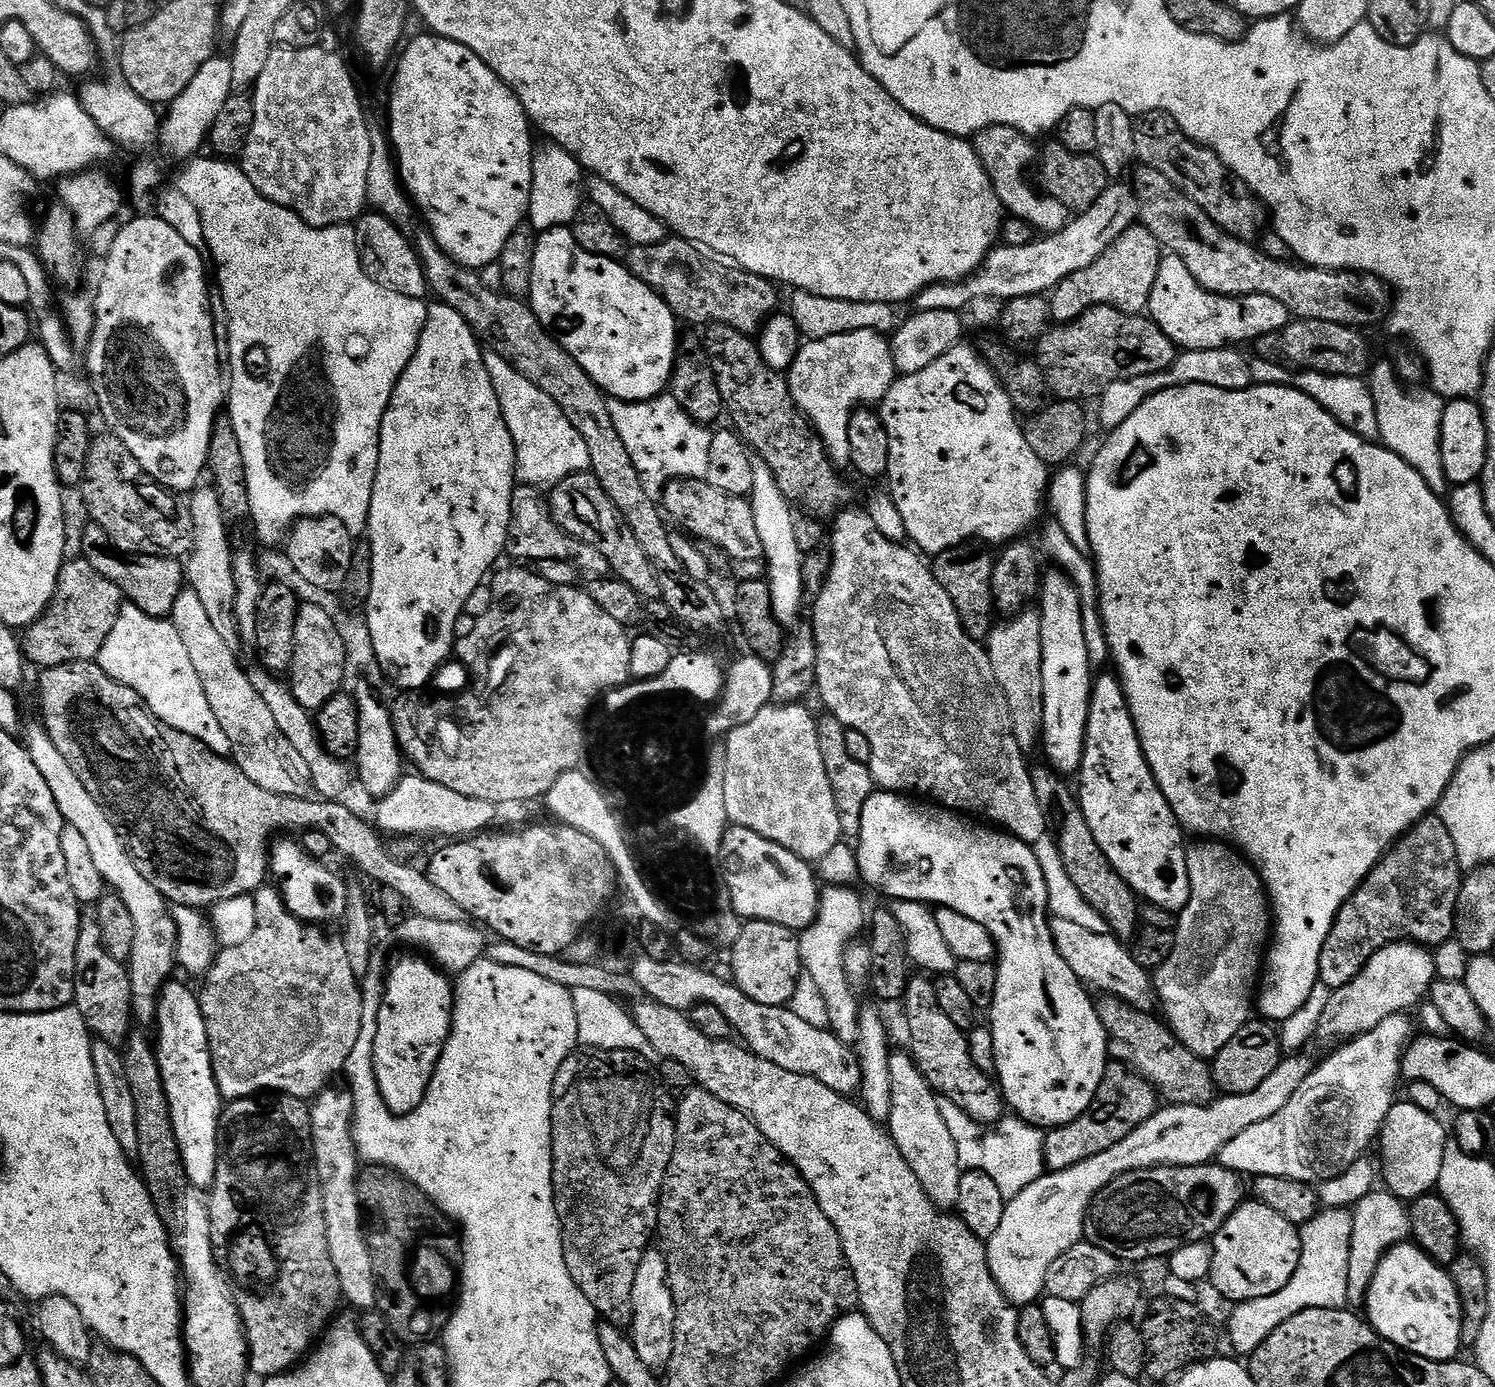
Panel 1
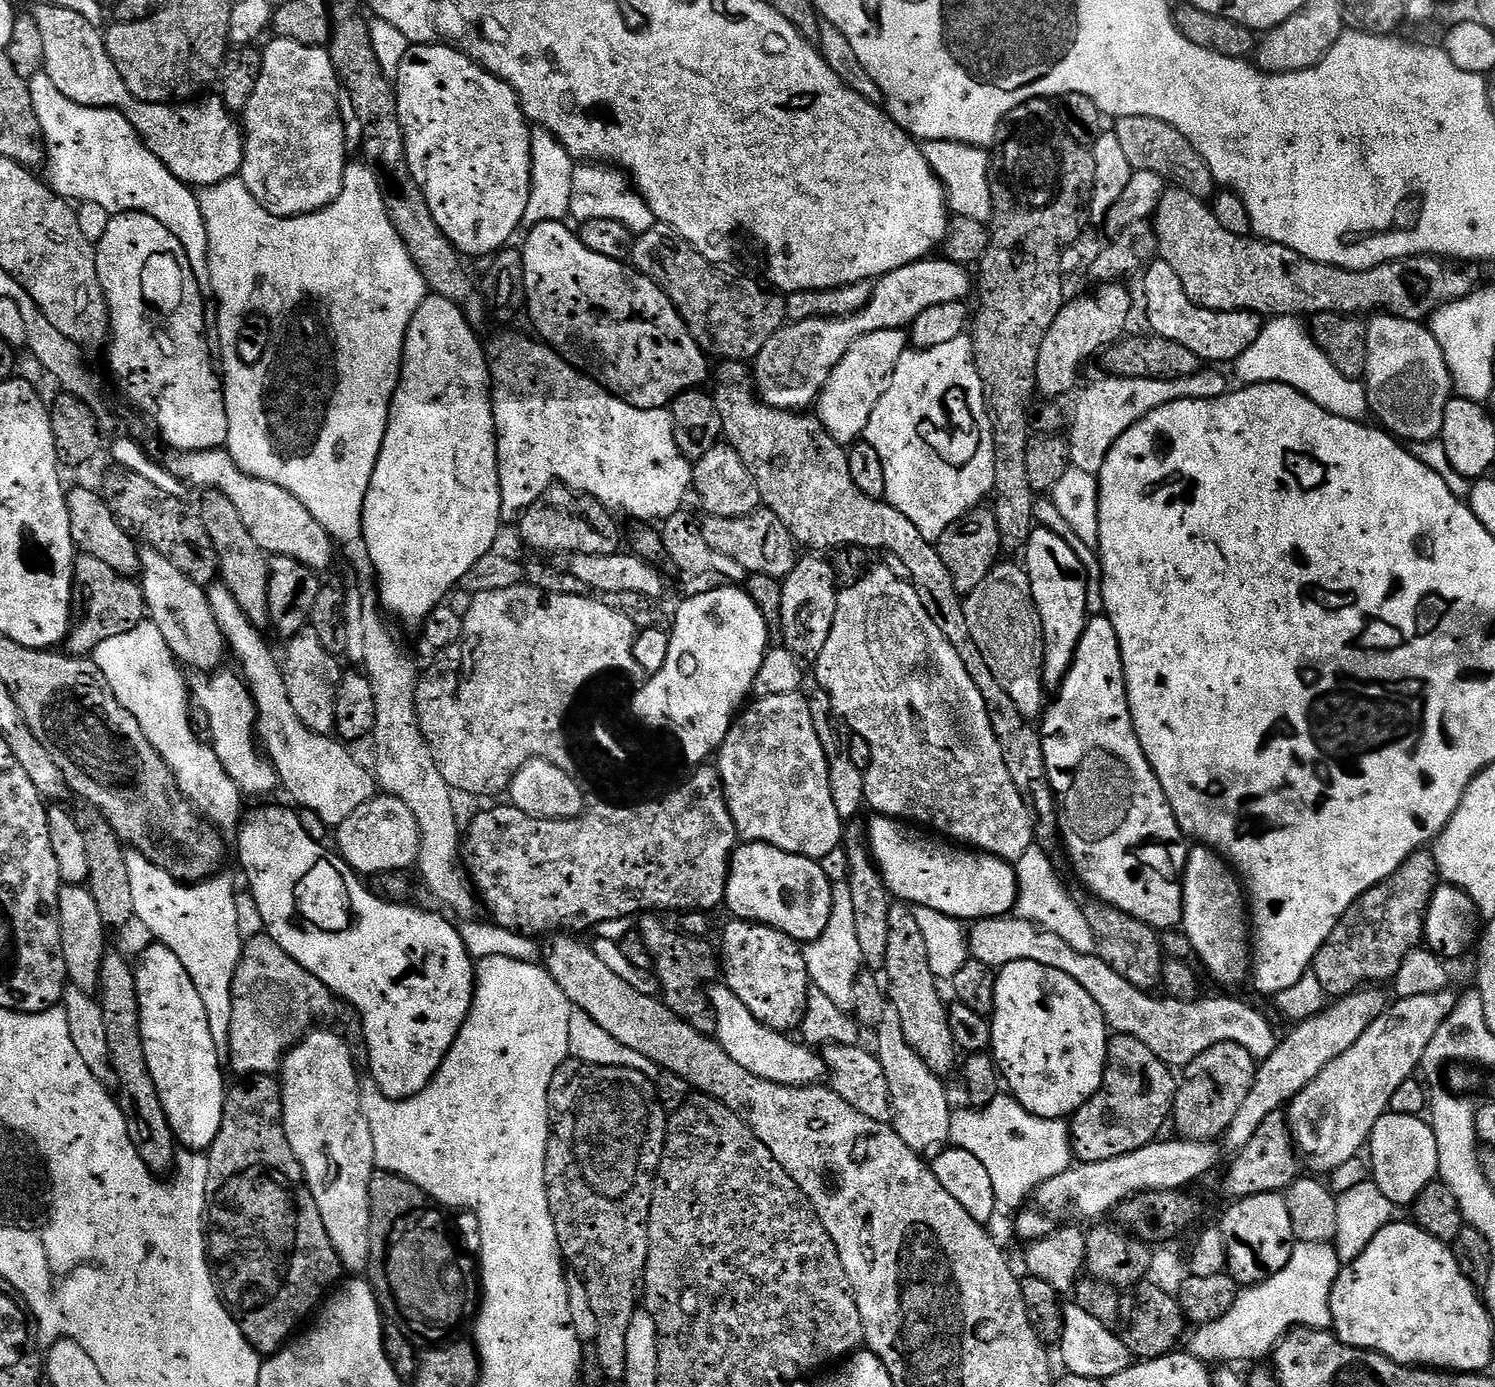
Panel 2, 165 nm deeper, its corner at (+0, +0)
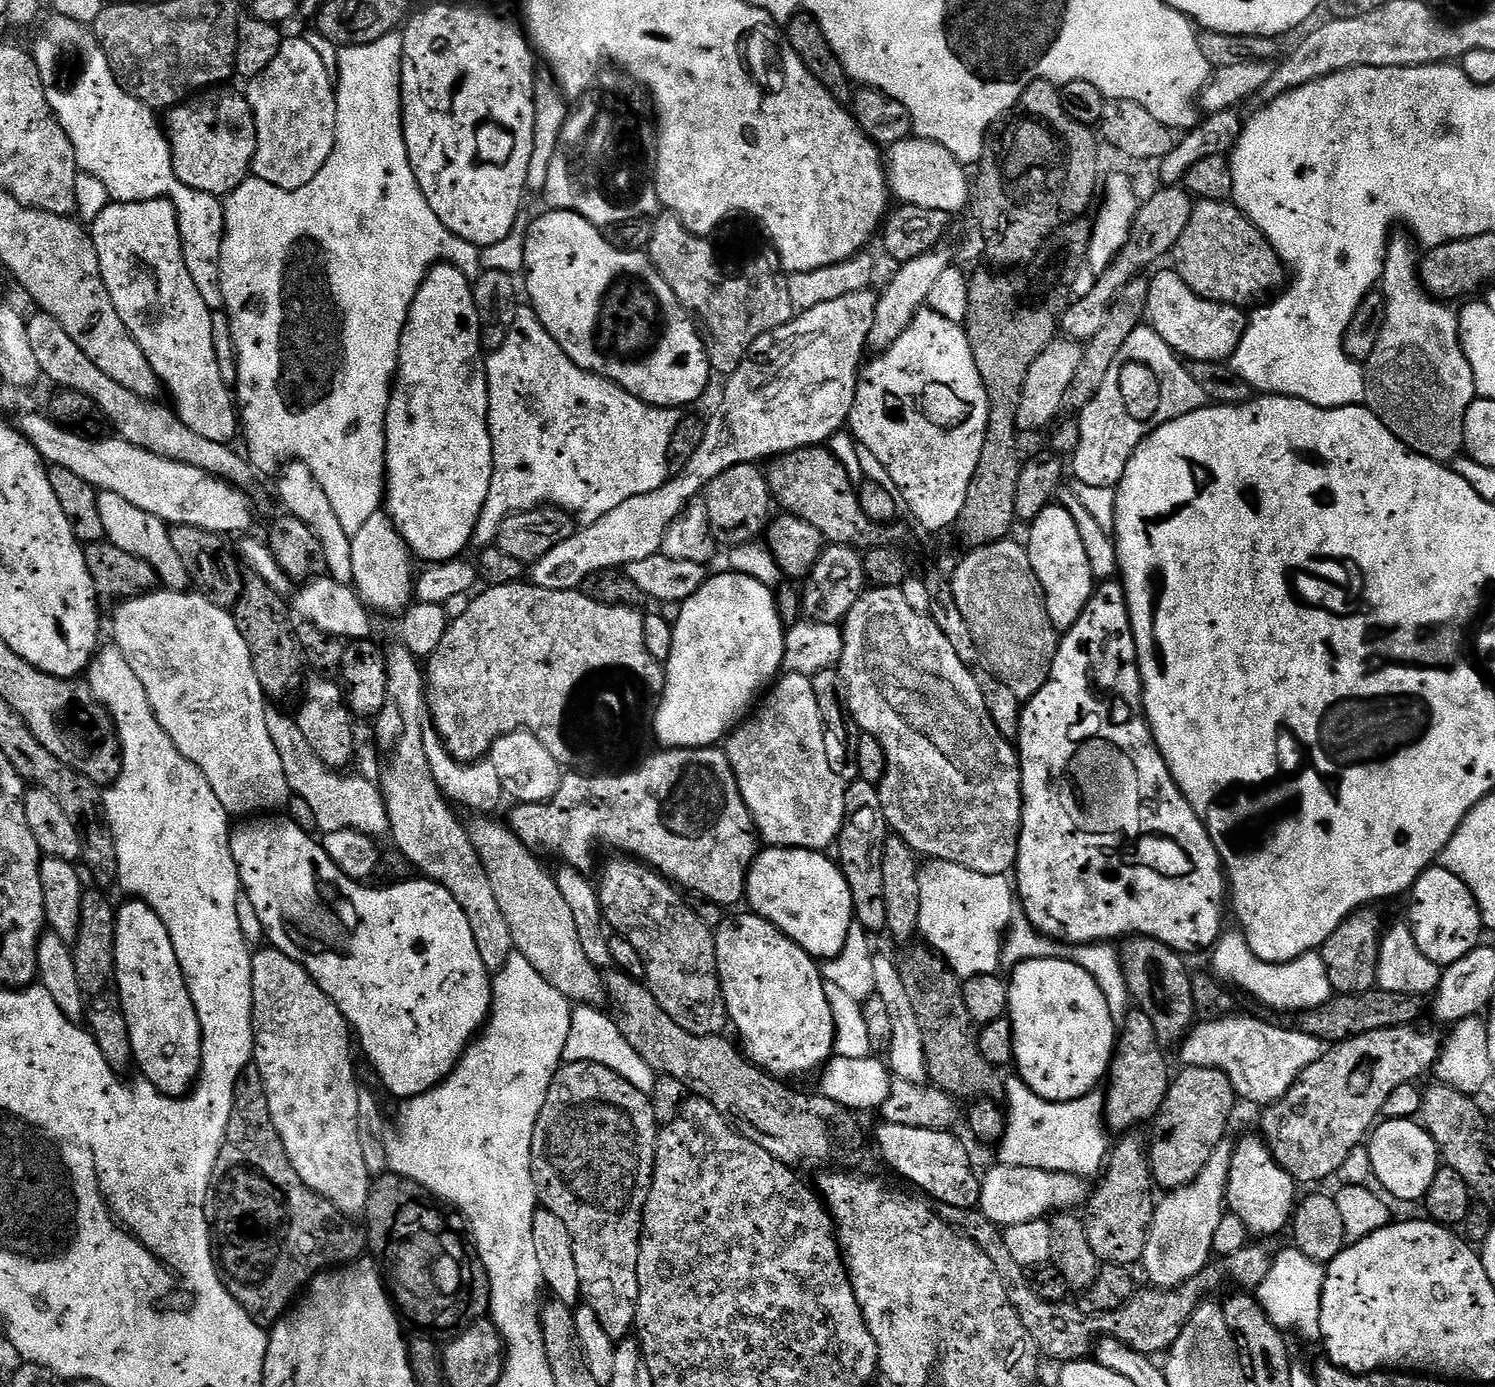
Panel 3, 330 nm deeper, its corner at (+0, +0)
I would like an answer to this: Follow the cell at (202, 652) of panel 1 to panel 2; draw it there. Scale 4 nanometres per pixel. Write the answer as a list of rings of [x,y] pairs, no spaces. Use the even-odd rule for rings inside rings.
[[[145,547],[141,551],[140,566],[142,571],[138,576],[138,583],[144,590],[147,615],[150,617],[150,623],[158,626],[158,630],[162,630],[162,638],[166,638],[173,657],[186,666],[193,664],[196,668],[219,669],[221,667],[220,659],[224,654],[226,656],[226,645],[223,634],[219,632],[218,623],[214,620],[214,614],[211,613],[207,591],[190,578],[186,578],[186,574],[182,574],[182,570],[178,570],[178,566],[174,566],[174,562],[162,558],[162,554],[158,554],[153,548]]]

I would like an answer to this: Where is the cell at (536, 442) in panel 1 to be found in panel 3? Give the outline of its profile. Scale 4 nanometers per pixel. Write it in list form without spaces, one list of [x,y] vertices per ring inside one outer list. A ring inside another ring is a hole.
[[[531,306],[517,307],[513,326],[506,334],[501,348],[487,357],[486,371],[488,373],[488,429],[492,439],[492,477],[486,506],[482,506],[478,526],[474,526],[471,542],[473,549],[481,550],[495,545],[496,535],[502,522],[507,516],[513,516],[516,512],[529,512],[532,508],[551,506],[571,514],[581,525],[593,524],[598,522],[598,518],[602,518],[602,514],[610,514],[610,510],[622,506],[622,502],[627,502],[630,498],[638,498],[638,494],[650,494],[650,490],[658,490],[665,480],[669,479],[668,447],[674,430],[681,422],[681,413],[674,408],[654,408],[651,404],[634,398],[634,394],[622,390],[622,386],[593,372],[577,368],[576,363],[562,350],[562,346],[558,346],[558,342],[550,338],[550,334],[542,326],[536,311]]]

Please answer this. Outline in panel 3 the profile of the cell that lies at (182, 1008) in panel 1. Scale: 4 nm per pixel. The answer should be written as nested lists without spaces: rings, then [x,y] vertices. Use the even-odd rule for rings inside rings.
[[[128,898],[125,901],[124,905],[119,905],[116,913],[116,989],[120,992],[122,1010],[126,1014],[126,1026],[130,1030],[132,1059],[135,1067],[138,1066],[144,1071],[141,1072],[143,1079],[149,1080],[162,1094],[166,1094],[167,1096],[187,1096],[191,1093],[196,1081],[200,1078],[200,1059],[202,1058],[202,1042],[204,1041],[202,1021],[200,1021],[196,1013],[192,996],[188,992],[188,981],[185,980],[182,974],[182,966],[178,966],[178,958],[174,954],[174,946],[170,942],[170,934],[162,922],[162,918],[158,918],[156,911],[144,900]]]

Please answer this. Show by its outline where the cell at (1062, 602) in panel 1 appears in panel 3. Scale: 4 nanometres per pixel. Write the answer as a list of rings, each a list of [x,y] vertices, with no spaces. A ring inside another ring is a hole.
[[[1053,502],[1044,508],[1042,514],[1031,521],[1030,528],[1032,533],[1026,539],[1030,566],[1034,566],[1038,582],[1042,582],[1050,622],[1054,622],[1056,631],[1063,634],[1074,626],[1074,622],[1078,622],[1082,610],[1086,610],[1086,602],[1090,602],[1092,597],[1094,577],[1090,558],[1086,558],[1086,546],[1082,546],[1074,518],[1070,518],[1059,504]]]

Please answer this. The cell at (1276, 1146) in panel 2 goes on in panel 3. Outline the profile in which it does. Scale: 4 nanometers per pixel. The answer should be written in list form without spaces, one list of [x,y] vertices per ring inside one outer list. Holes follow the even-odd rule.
[[[1409,1026],[1406,1028],[1391,1028],[1390,1030],[1370,1030],[1370,1034],[1362,1034],[1358,1038],[1350,1038],[1349,1040],[1343,1040],[1341,1044],[1331,1045],[1327,1050],[1321,1051],[1318,1062],[1314,1062],[1310,1066],[1306,1066],[1306,1070],[1302,1070],[1302,1074],[1292,1083],[1290,1090],[1283,1098],[1273,1100],[1271,1104],[1263,1109],[1264,1117],[1260,1120],[1261,1129],[1259,1128],[1259,1131],[1263,1135],[1270,1154],[1278,1162],[1278,1166],[1282,1166],[1282,1170],[1286,1170],[1286,1174],[1290,1174],[1290,1178],[1296,1181],[1297,1185],[1320,1184],[1323,1180],[1330,1179],[1351,1158],[1352,1151],[1360,1143],[1361,1147],[1369,1139],[1374,1125],[1381,1119],[1386,1098],[1390,1098],[1390,1094],[1394,1094],[1394,1090],[1398,1090],[1398,1086],[1416,1082],[1419,1076],[1424,1076],[1427,1072],[1429,1075],[1433,1071],[1436,1059],[1440,1056],[1441,1037],[1439,1035],[1436,1037],[1432,1032],[1419,1032],[1418,1029],[1419,1027]]]

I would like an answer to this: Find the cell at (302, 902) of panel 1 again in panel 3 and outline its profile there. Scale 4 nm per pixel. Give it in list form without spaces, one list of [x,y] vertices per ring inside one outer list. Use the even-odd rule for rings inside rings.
[[[260,814],[245,819],[228,837],[243,895],[254,902],[267,943],[301,964],[336,1003],[348,1019],[359,1051],[364,1051],[390,1095],[405,1101],[437,1088],[455,1070],[492,1010],[492,980],[474,943],[470,918],[446,886],[427,878],[364,888],[368,886],[342,874],[315,835],[303,832],[291,818],[279,820],[276,816]]]

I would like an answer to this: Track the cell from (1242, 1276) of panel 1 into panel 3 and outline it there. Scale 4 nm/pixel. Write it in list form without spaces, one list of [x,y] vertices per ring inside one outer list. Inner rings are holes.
[[[1263,1135],[1244,1136],[1235,1141],[1230,1162],[1230,1178],[1228,1179],[1228,1194],[1226,1208],[1229,1213],[1246,1225],[1249,1237],[1268,1238],[1276,1236],[1289,1227],[1298,1203],[1298,1185],[1296,1181],[1278,1166],[1278,1162],[1270,1154]]]

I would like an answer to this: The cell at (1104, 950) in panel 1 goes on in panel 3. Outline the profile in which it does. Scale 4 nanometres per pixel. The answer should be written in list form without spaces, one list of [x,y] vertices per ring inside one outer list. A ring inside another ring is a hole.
[[[1240,1015],[1197,1023],[1179,1045],[1179,1063],[1190,1068],[1216,1068],[1232,1083],[1241,1101],[1267,1106],[1288,1093],[1306,1066],[1318,1062],[1322,1041],[1292,1026],[1279,1028],[1276,1024]]]

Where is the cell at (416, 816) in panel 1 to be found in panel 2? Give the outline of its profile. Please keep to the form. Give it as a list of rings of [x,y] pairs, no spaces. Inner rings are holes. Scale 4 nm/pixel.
[[[377,794],[367,800],[346,822],[335,829],[334,840],[338,855],[351,866],[352,871],[364,878],[379,872],[403,872],[411,869],[420,852],[420,827],[410,814],[410,806],[387,794]]]

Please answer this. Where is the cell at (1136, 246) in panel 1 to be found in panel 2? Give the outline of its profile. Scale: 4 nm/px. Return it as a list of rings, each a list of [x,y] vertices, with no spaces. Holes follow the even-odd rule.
[[[1101,283],[1089,296],[1069,299],[1050,326],[1042,346],[1038,350],[1038,370],[1036,371],[1036,390],[1044,398],[1060,398],[1076,384],[1080,367],[1092,355],[1103,353],[1129,331],[1128,319],[1132,316],[1132,296],[1123,288],[1124,284]]]

